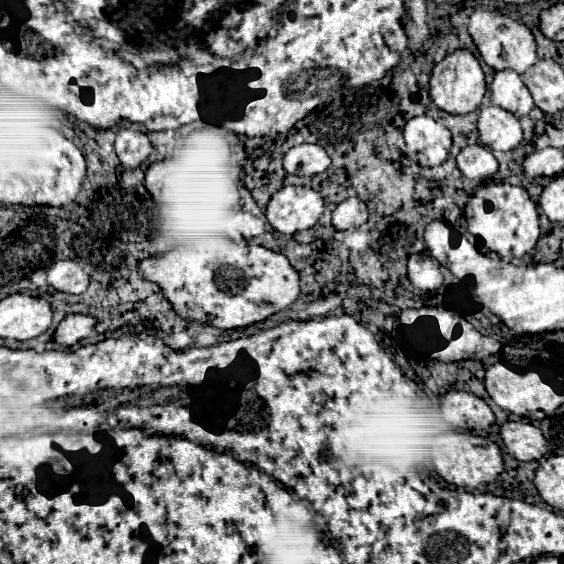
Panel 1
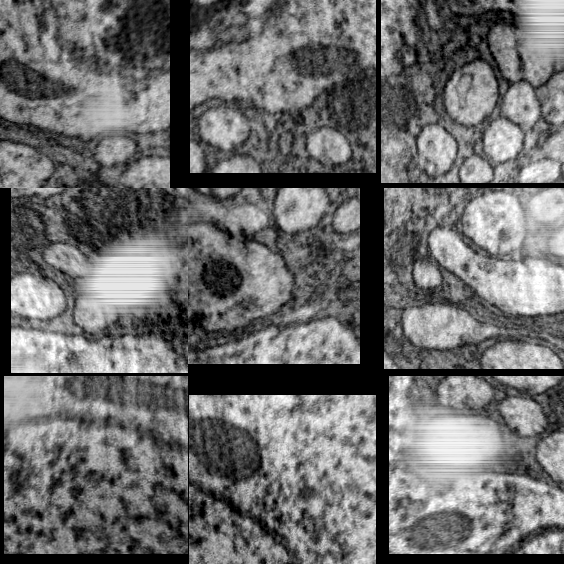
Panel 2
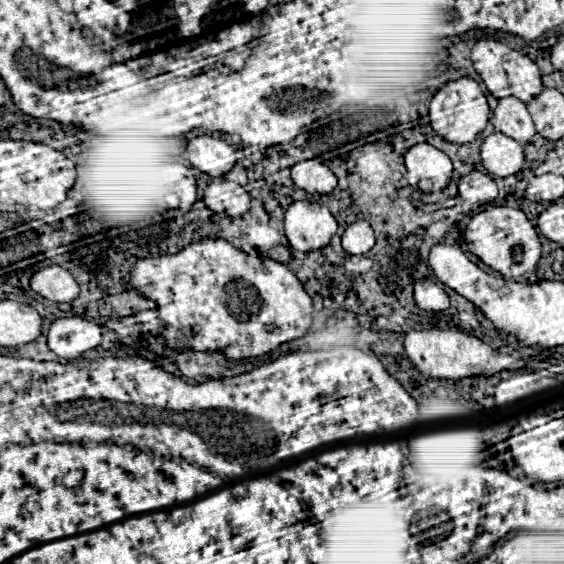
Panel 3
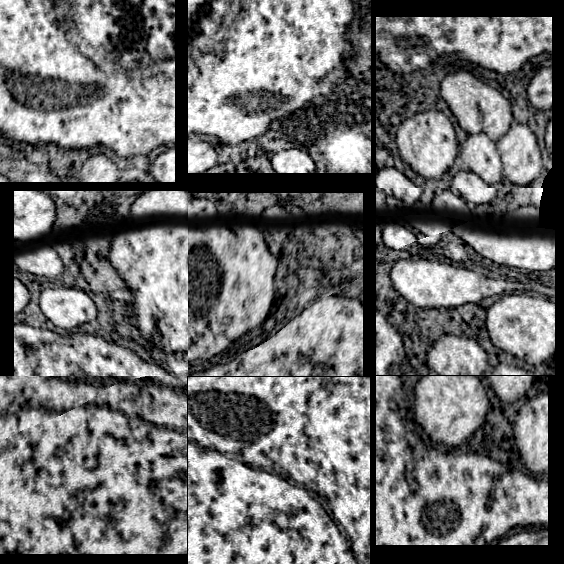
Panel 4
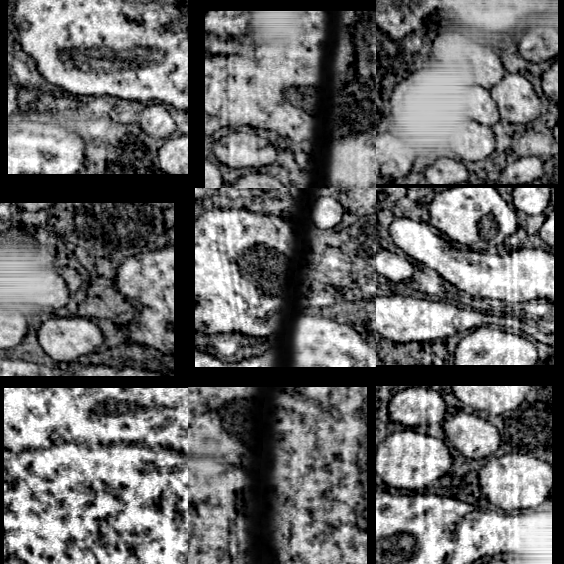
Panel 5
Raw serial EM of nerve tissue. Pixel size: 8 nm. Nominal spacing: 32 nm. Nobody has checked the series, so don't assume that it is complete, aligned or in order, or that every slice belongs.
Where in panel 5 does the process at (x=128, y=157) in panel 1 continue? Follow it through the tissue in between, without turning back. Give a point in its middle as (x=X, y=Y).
(x=156, y=122)

